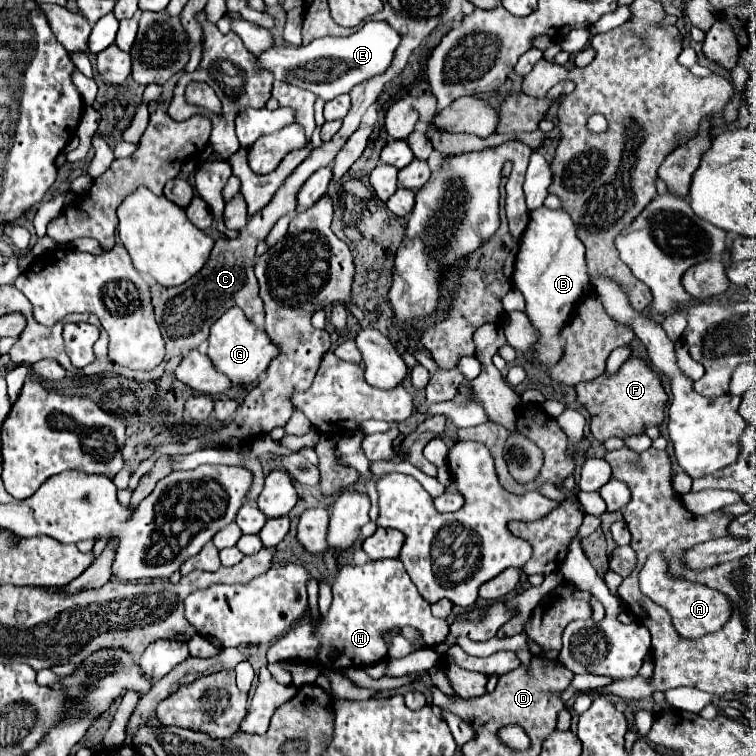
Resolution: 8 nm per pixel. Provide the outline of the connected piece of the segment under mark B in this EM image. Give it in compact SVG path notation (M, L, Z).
M539 207L531 211L531 219L521 235L519 253L515 259L513 285L523 293L527 303L525 313L541 333L539 343L535 343L531 349L533 357L539 357L539 365L543 365L543 369L555 365L563 351L563 341L557 335L571 319L575 303L579 303L589 291L585 247L577 237L575 223L563 209L551 211L547 207Z

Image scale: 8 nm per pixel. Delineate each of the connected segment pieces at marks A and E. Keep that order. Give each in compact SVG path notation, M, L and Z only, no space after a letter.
M653 553L645 561L645 565L639 573L639 587L641 587L643 595L647 595L651 601L655 601L657 605L661 605L669 611L673 627L685 639L695 639L695 637L703 637L705 633L715 633L729 621L729 617L733 613L731 601L723 593L717 593L715 589L709 589L705 585L671 579L667 575L667 563L663 561L663 557L659 553Z
M367 21L349 37L321 37L301 47L271 47L257 57L257 67L269 69L275 79L313 91L321 99L329 101L341 93L349 93L353 85L385 73L399 47L399 33L389 29L383 21Z

